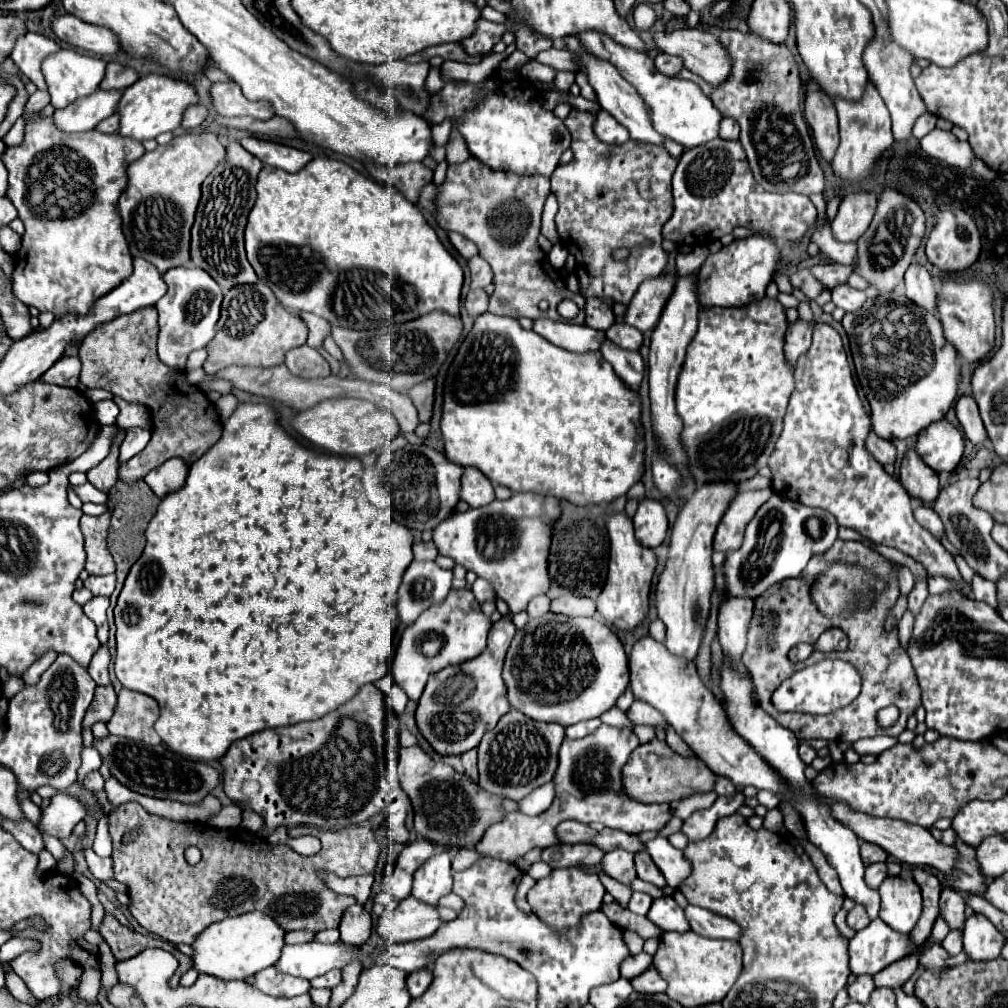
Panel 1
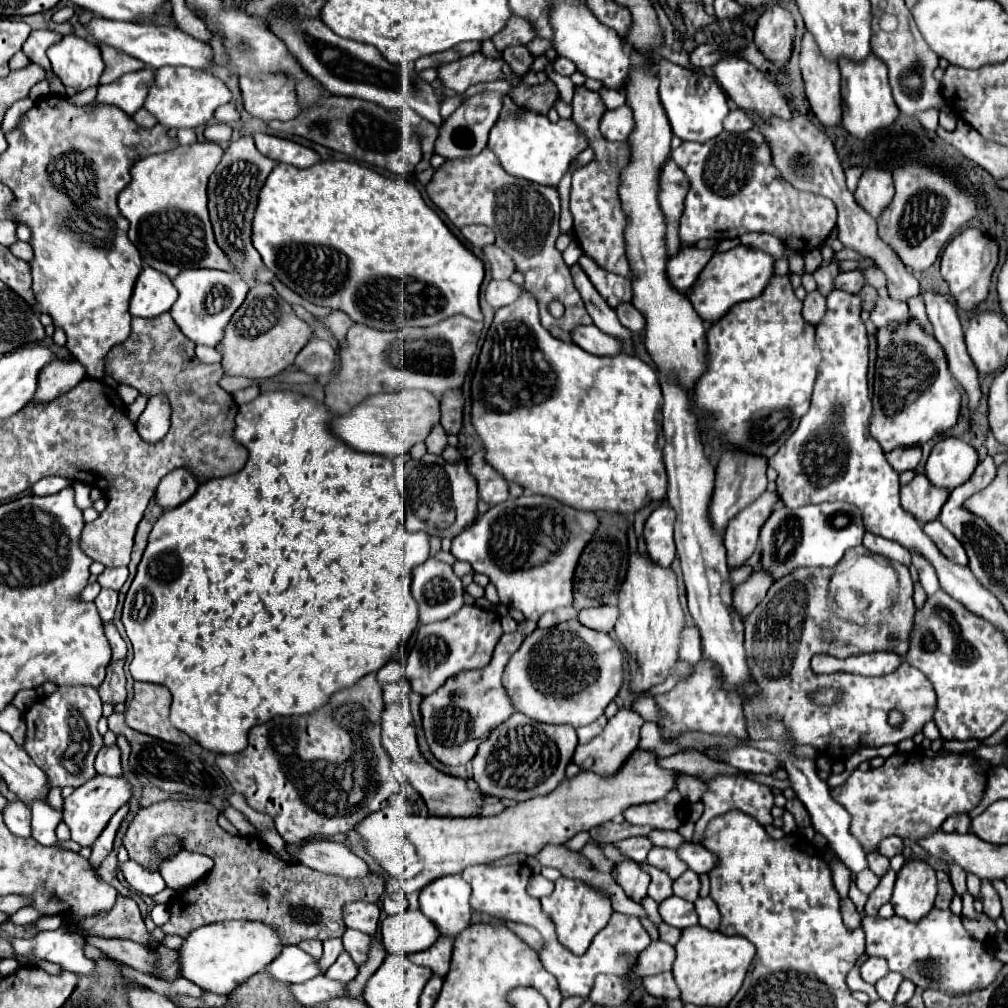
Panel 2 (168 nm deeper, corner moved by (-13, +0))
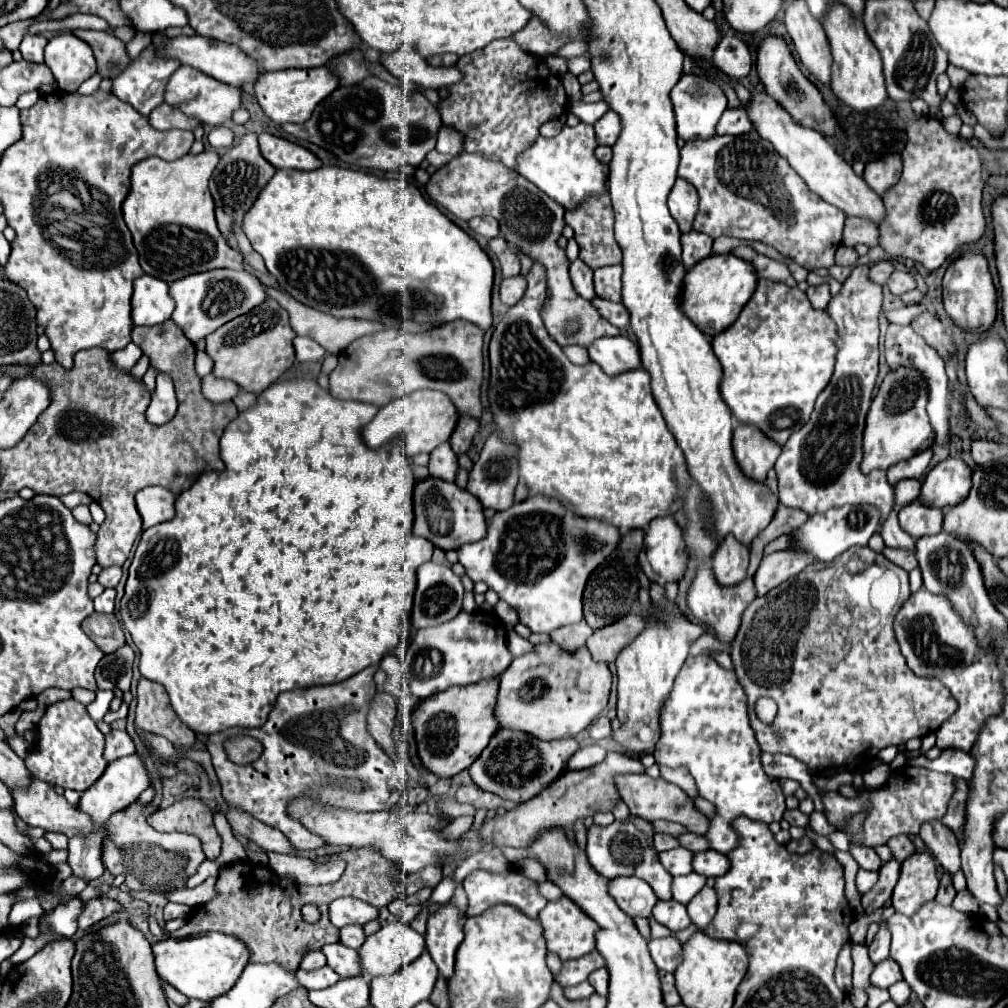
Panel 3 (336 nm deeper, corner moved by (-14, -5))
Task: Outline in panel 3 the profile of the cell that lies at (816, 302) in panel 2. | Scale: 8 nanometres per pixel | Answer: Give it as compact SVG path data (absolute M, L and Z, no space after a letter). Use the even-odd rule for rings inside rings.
M829 284L809 286L809 290L807 290L807 296L809 296L809 300L811 300L811 304L813 304L815 308L821 308L821 310L823 310L823 308L829 304L829 300L831 300Z

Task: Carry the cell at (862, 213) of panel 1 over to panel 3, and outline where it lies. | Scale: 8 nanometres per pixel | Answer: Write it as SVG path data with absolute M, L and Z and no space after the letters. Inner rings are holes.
M891 152L891 154L885 154L883 158L879 160L873 160L865 166L865 182L869 184L871 190L875 190L879 196L885 194L885 190L889 186L893 186L899 176L901 176L901 154L899 152Z

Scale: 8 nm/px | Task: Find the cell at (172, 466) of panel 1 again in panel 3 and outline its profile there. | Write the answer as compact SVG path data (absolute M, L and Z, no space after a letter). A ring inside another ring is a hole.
M159 486L143 488L135 494L135 506L143 520L143 528L149 528L175 516L175 494Z

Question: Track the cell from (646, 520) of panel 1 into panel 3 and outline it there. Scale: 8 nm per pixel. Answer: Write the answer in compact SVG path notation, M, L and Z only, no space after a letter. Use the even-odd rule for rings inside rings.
M673 516L655 518L645 534L645 546L639 554L639 564L645 576L665 586L683 580L689 564L689 554L683 540L683 530Z

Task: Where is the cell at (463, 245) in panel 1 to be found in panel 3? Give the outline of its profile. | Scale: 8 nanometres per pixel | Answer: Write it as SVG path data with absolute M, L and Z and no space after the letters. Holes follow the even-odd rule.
M471 218L471 222L469 222L469 226L477 232L477 234L481 234L481 236L485 236L485 238L495 238L497 234L499 234L499 222L495 222L495 218Z

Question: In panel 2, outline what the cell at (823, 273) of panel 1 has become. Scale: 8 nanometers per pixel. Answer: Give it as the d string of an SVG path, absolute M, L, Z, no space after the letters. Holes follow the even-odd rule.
M870 265L870 267L864 267L862 269L862 273L864 273L864 279L866 279L866 283L868 285L872 285L872 287L884 287L884 283L886 283L886 279L884 279L884 273L880 271L880 269L876 269L874 265Z

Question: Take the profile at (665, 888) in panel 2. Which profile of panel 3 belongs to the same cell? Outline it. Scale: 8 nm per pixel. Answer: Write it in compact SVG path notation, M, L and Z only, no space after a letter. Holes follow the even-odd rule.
M631 816L629 820L615 820L613 824L609 826L597 826L597 824L591 824L587 828L587 856L589 856L589 862L593 864L593 868L607 876L607 878L617 878L617 876L637 876L645 882L649 882L649 886L653 888L655 896L659 900L669 900L671 898L671 880L673 876L663 868L663 864L659 862L659 856L657 852L653 850L653 836L655 836L655 830L653 830L653 824L645 818L639 818L639 816Z

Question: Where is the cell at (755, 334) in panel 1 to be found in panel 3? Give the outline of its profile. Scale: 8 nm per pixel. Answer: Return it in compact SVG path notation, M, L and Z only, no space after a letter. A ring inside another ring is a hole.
M759 280L753 296L739 318L713 338L713 350L723 366L721 394L733 416L743 424L755 424L771 440L785 444L787 438L807 424L817 396L829 384L837 356L837 328L827 310L815 310L805 292L773 280Z

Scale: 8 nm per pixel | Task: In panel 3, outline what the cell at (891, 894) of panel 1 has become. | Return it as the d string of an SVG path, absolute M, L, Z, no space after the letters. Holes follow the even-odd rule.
M915 852L901 864L901 876L893 890L893 908L901 914L915 914L919 906L933 900L939 878L937 866L929 852Z

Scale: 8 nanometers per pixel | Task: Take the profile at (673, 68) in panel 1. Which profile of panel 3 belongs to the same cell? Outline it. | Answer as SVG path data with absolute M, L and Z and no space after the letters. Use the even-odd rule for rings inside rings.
M727 34L721 38L721 42L715 48L713 64L719 70L723 70L727 76L739 80L751 72L753 60L751 60L751 52L743 40Z

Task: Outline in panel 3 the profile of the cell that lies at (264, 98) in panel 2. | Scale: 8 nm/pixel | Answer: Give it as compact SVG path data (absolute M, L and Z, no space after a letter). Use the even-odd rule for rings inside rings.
M327 66L321 68L305 68L305 70L279 70L279 72L267 72L257 80L255 94L263 108L263 112L277 124L285 122L307 122L315 110L315 106L327 98L335 88L339 86L339 80Z

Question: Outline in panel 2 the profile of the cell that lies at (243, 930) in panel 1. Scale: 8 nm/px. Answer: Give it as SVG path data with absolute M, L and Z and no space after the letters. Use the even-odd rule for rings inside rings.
M224 921L198 927L184 939L180 949L180 975L200 985L204 991L228 995L248 977L260 973L282 953L280 935L262 921Z

